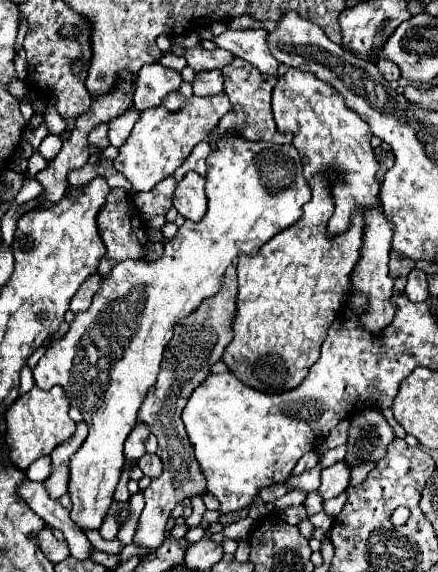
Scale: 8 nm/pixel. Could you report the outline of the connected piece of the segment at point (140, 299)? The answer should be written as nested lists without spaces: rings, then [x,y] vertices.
[[[226,134],[212,146],[212,154],[208,158],[208,174],[206,174],[206,196],[208,196],[208,212],[200,222],[186,220],[176,236],[164,246],[164,254],[158,260],[124,260],[118,262],[110,276],[102,280],[100,290],[94,296],[94,302],[88,310],[78,312],[70,330],[46,346],[46,354],[34,368],[36,386],[42,390],[50,390],[54,384],[62,386],[70,404],[74,404],[88,428],[90,434],[84,440],[82,448],[70,460],[70,484],[68,492],[72,498],[72,520],[82,528],[100,528],[102,520],[112,504],[114,488],[120,480],[120,470],[124,466],[124,440],[136,426],[138,410],[146,398],[150,386],[154,386],[160,360],[166,344],[172,338],[174,326],[180,318],[188,316],[202,300],[218,294],[222,288],[222,278],[226,268],[240,254],[254,256],[262,244],[266,244],[272,236],[288,228],[302,216],[302,206],[310,200],[308,180],[302,174],[302,162],[298,150],[292,144],[270,144],[270,142],[250,142],[242,140],[238,134]]]

